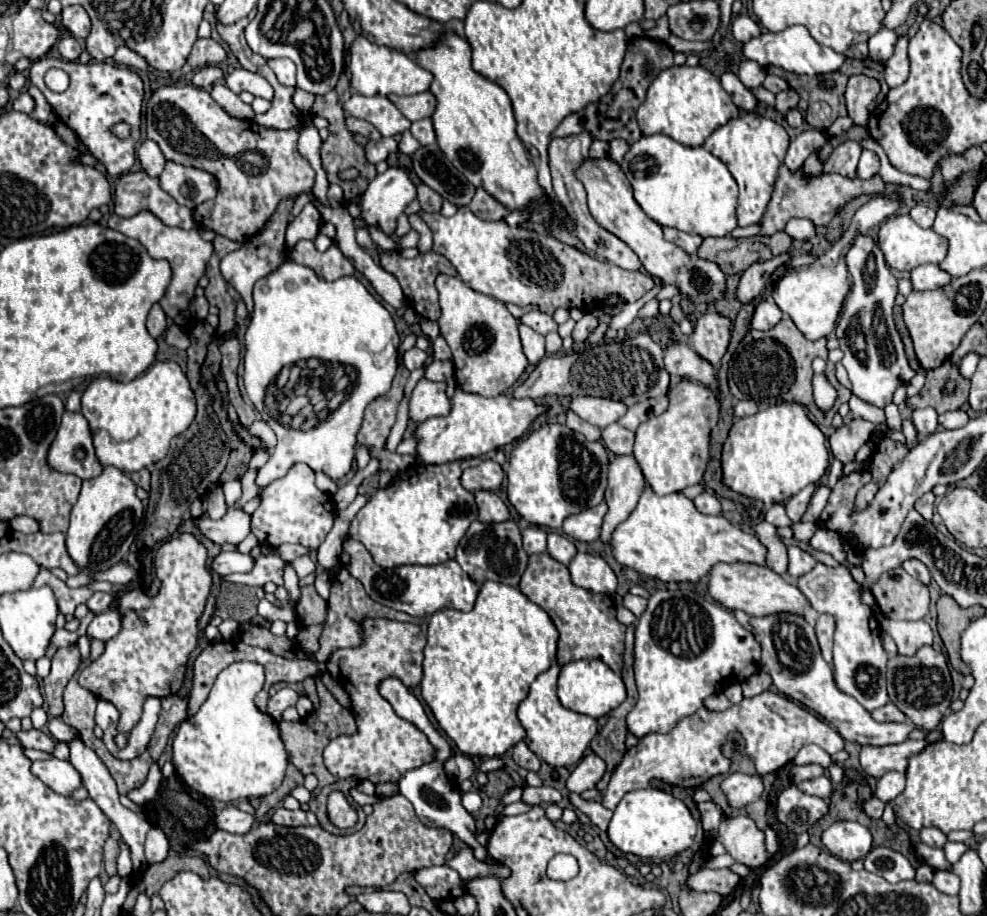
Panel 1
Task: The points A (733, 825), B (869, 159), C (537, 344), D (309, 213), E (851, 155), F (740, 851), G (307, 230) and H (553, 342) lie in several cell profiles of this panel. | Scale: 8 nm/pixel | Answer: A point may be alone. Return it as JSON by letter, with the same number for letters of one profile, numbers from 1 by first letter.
{"A":1,"B":2,"C":3,"D":4,"E":5,"F":1,"G":4,"H":6}

